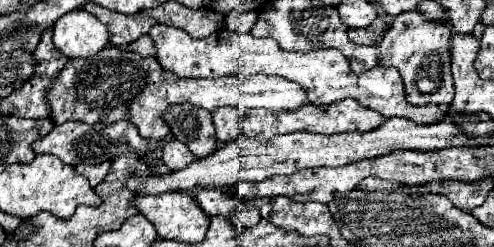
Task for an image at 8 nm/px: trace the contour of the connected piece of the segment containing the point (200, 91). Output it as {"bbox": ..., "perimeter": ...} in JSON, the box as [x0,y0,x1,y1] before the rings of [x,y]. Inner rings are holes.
{"bbox":[46,47,310,141],"perimeter":[[[106,47],[92,59],[68,59],[66,67],[52,77],[46,103],[56,125],[66,121],[94,125],[124,119],[136,125],[144,139],[162,141],[170,133],[170,127],[164,123],[164,111],[170,105],[190,103],[206,111],[214,111],[216,107],[264,107],[270,111],[290,111],[310,101],[298,83],[284,77],[222,75],[216,79],[180,79],[170,71],[164,71],[154,57],[142,57],[132,51]]]}

